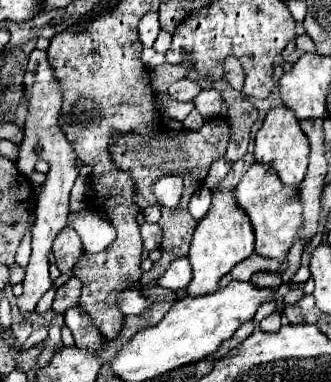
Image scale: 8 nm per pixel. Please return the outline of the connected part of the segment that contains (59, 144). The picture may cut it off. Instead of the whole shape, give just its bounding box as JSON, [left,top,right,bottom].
[17,49,78,313]

